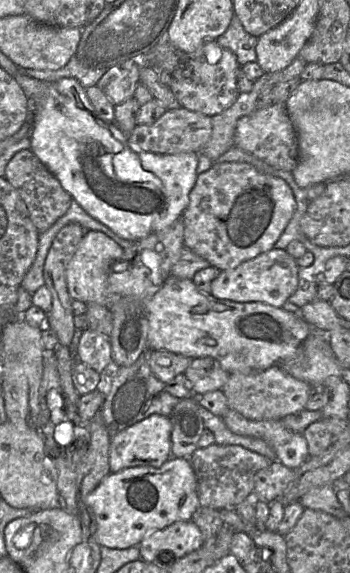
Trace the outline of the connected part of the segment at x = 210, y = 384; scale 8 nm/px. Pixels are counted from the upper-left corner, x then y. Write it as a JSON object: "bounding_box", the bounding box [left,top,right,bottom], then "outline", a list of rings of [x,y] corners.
{"bounding_box":[184,357,229,396],"outline":[[[211,357],[192,359],[184,372],[191,390],[195,396],[215,390],[222,390],[229,373],[224,371],[219,362]]]}

